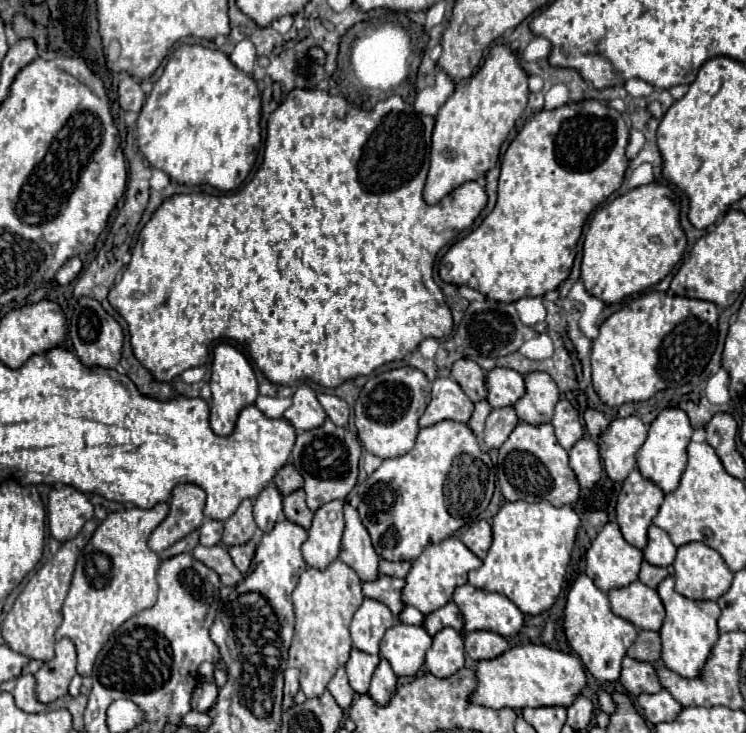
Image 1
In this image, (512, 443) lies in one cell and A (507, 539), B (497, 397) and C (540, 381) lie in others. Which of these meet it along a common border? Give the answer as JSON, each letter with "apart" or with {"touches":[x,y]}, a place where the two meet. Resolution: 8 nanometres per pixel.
{"A":{"touches":[538,501]},"B":"apart","C":{"touches":[534,424]}}

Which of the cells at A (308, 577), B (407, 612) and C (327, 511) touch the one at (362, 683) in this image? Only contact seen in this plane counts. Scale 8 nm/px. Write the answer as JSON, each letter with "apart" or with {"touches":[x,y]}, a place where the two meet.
{"A":{"touches":[348,656]},"B":"apart","C":"apart"}

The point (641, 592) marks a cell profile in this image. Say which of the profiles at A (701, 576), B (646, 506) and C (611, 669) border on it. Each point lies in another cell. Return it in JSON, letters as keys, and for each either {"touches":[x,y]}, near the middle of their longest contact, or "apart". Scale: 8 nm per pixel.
{"A":"apart","B":"apart","C":{"touches":[619,615]}}

